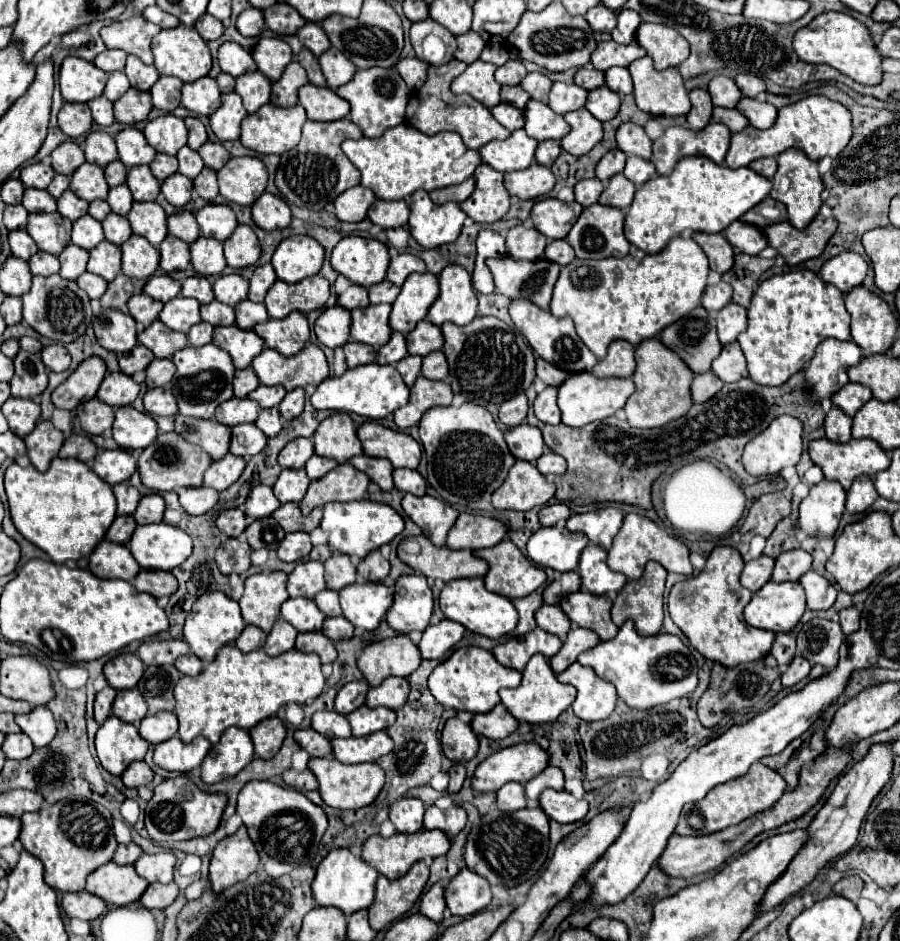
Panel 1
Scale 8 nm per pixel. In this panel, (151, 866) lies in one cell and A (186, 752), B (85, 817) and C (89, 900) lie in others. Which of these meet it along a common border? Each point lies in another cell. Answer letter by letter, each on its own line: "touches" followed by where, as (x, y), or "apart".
A: apart
B: apart
C: apart

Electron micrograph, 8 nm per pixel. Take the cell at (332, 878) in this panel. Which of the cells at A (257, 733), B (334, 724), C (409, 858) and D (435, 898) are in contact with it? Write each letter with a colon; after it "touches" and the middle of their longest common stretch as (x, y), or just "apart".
A: apart
B: apart
C: touches (370, 865)
D: apart

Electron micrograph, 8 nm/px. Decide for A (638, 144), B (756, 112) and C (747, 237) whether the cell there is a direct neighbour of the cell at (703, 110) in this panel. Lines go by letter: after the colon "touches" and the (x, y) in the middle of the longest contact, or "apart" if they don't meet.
A: apart
B: apart
C: apart

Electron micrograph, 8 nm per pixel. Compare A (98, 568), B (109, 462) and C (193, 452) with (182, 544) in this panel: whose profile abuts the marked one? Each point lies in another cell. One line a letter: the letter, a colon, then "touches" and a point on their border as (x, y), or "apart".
A: touches (133, 556)
B: apart
C: apart

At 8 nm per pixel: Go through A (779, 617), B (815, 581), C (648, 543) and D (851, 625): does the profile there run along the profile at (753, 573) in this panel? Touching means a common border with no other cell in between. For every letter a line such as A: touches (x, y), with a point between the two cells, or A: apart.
A: touches (762, 586)
B: apart
C: apart
D: apart

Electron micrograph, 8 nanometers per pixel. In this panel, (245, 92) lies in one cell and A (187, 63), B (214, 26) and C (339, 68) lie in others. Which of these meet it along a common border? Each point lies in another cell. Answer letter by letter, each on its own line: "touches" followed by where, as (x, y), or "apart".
A: apart
B: apart
C: apart

